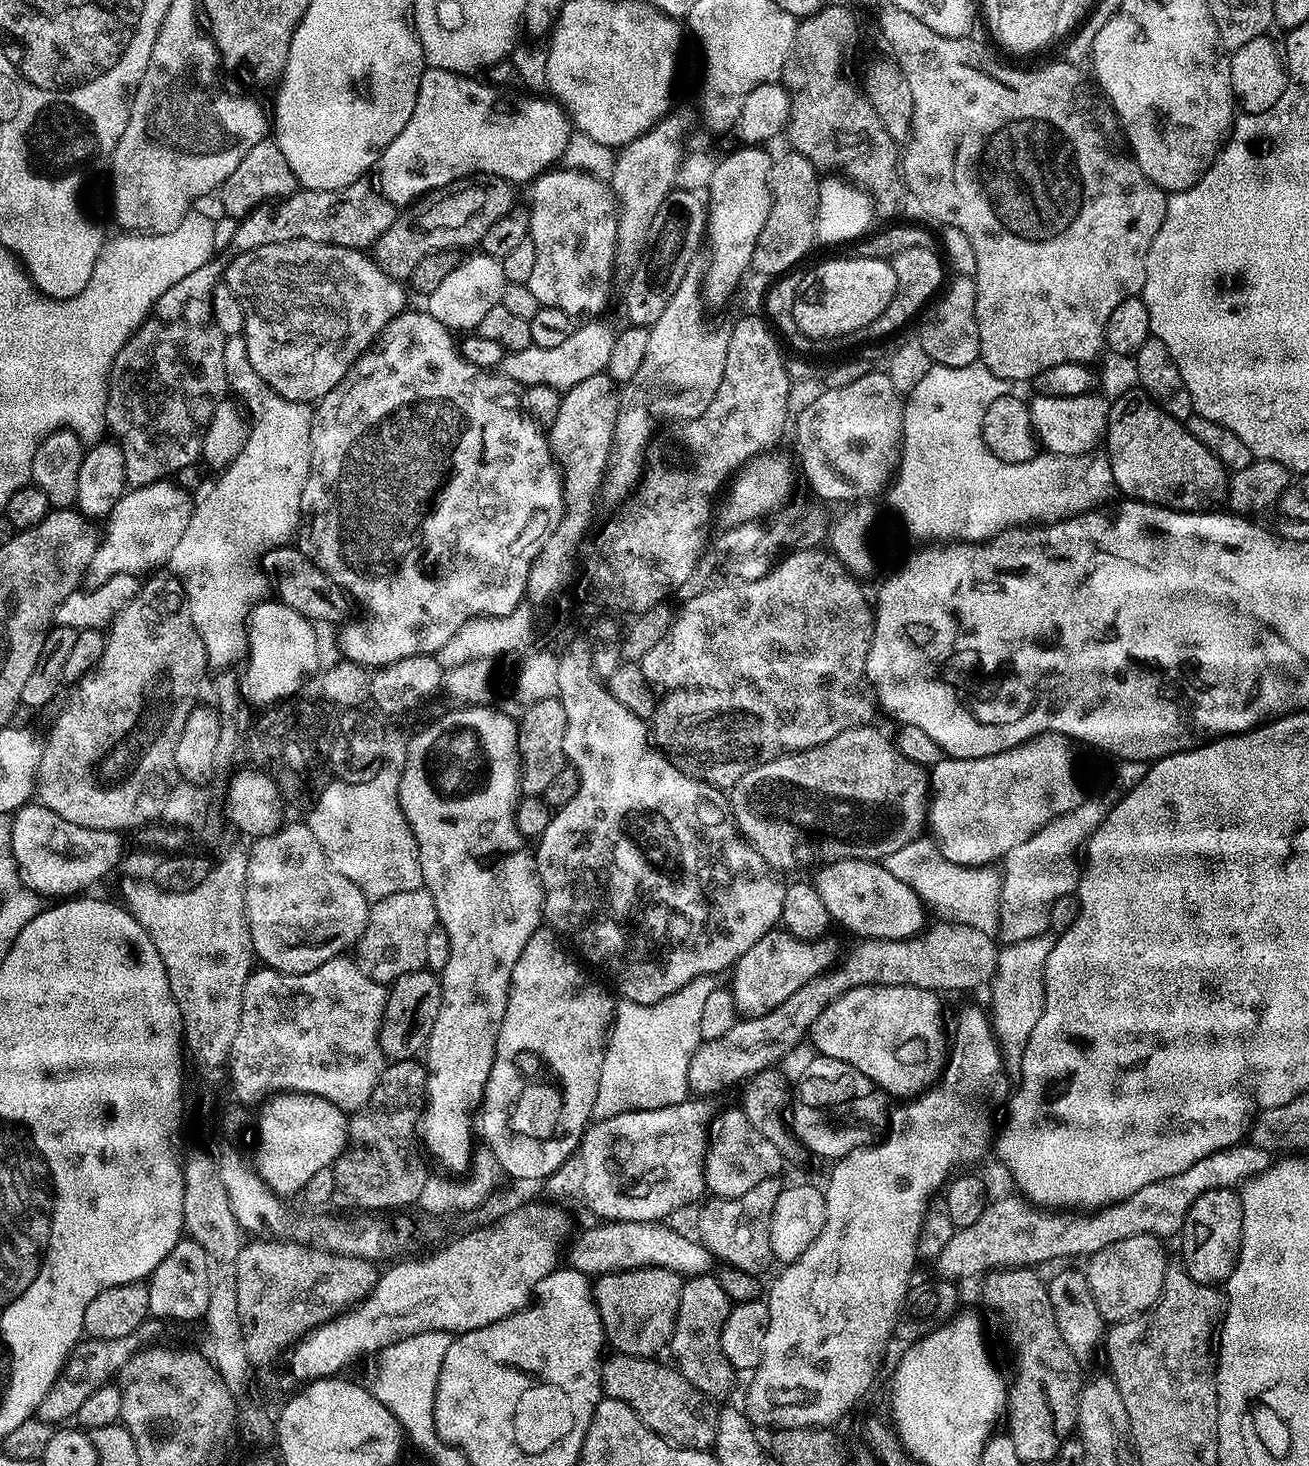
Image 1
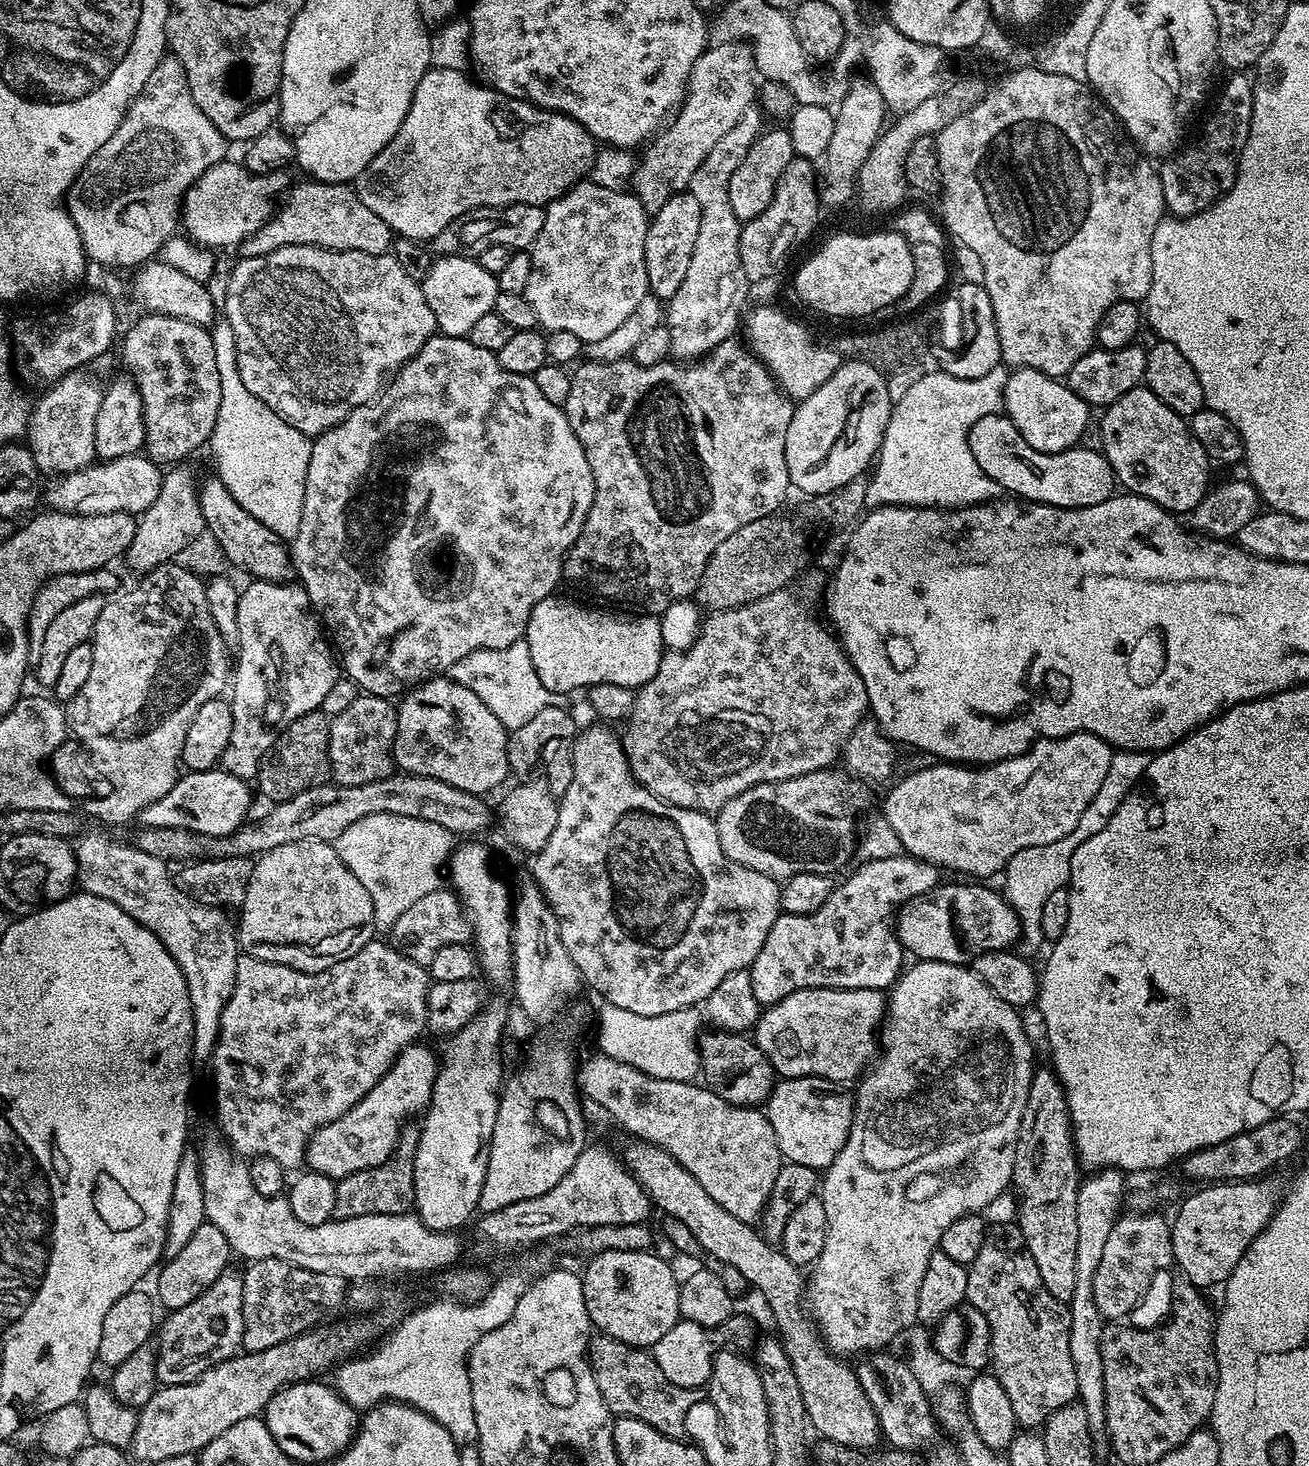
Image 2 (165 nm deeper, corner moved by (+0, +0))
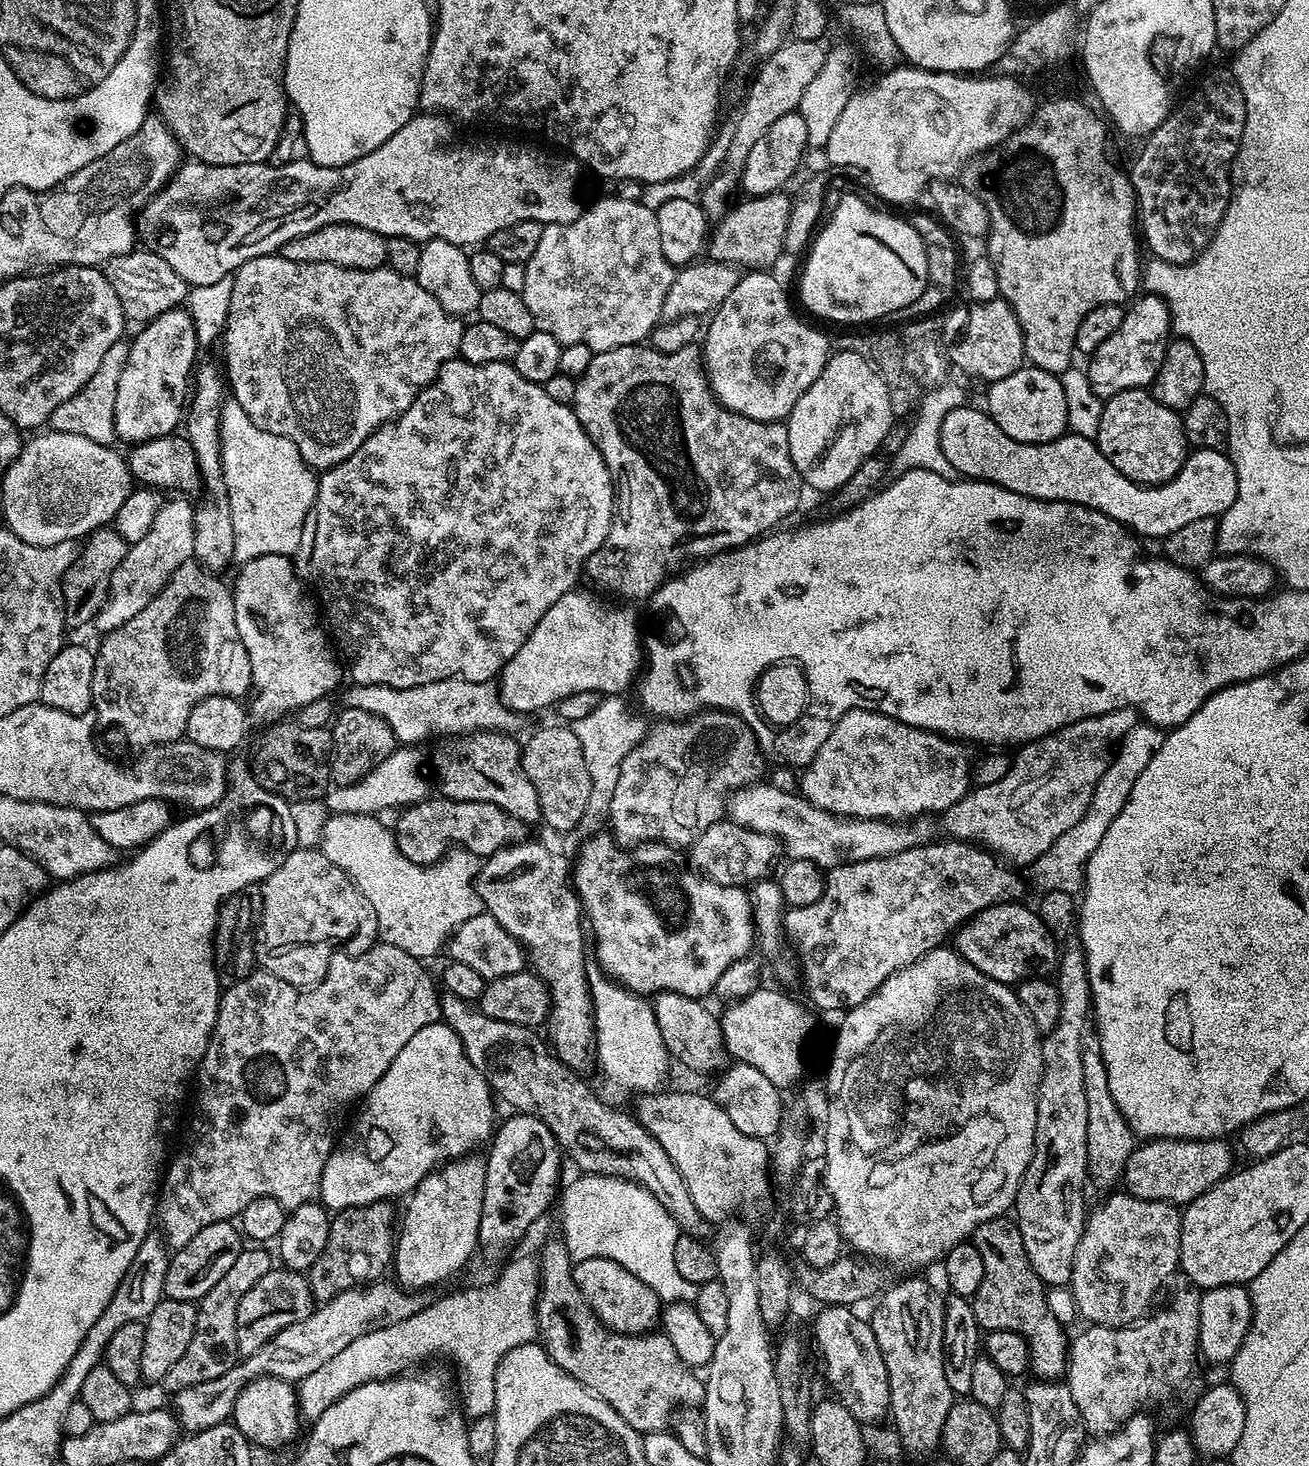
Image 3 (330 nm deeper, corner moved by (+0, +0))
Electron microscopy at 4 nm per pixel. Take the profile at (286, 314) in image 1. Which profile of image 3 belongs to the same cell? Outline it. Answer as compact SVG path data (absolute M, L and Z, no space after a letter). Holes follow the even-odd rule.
M273 254L250 258L237 268L232 276L232 293L230 294L230 308L228 321L222 335L224 342L224 362L226 369L226 384L231 395L246 410L250 422L254 426L262 426L262 430L270 430L270 434L278 434L282 438L290 438L294 446L298 446L298 454L314 470L333 468L338 462L350 458L370 434L377 428L396 419L408 409L416 400L416 395L442 370L446 362L457 359L465 321L458 316L452 316L440 305L438 298L426 290L411 276L398 274L393 268L383 267L374 270L354 270L346 266L334 266L326 262L290 262L290 258Z

